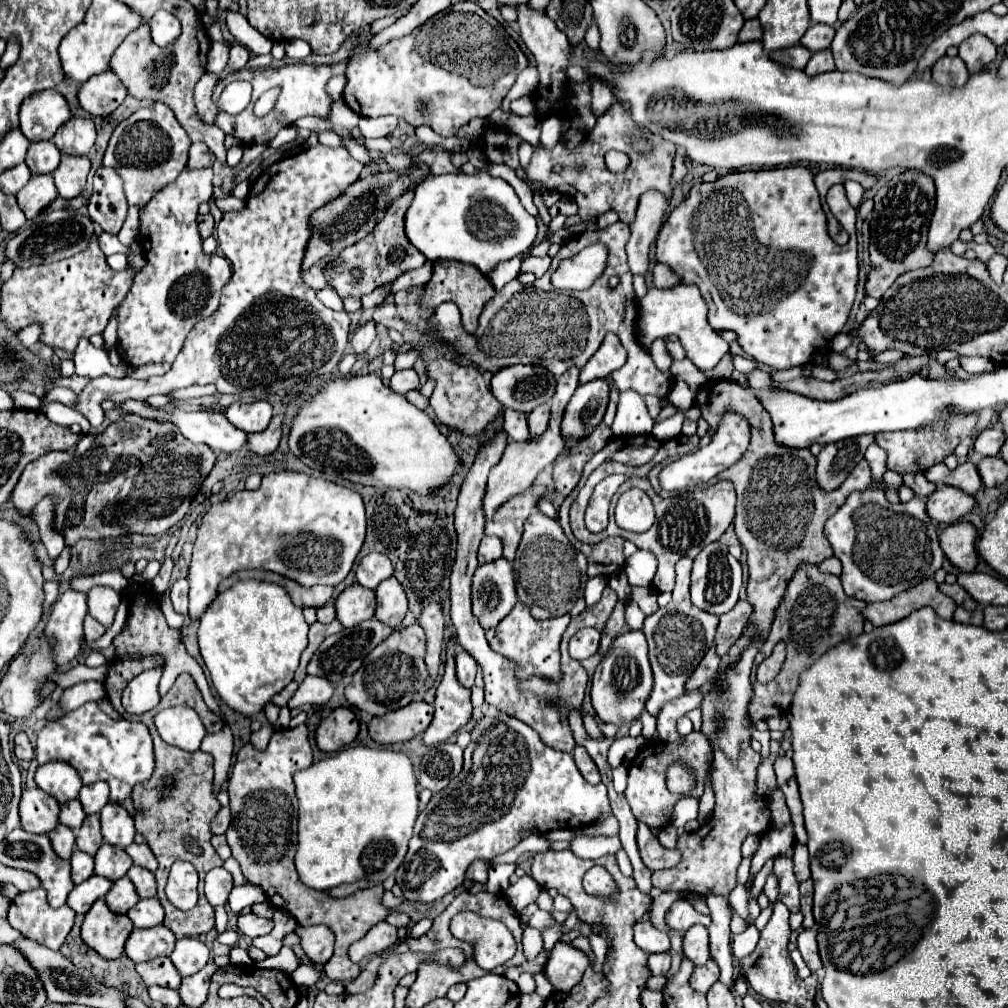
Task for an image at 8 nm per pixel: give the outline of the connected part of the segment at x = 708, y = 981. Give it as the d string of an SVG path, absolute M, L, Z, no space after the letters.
M710 959L704 967L696 967L696 969L694 969L690 985L696 987L698 991L706 993L706 991L708 991L708 989L718 981L718 977L720 977L720 969L718 969L716 961Z

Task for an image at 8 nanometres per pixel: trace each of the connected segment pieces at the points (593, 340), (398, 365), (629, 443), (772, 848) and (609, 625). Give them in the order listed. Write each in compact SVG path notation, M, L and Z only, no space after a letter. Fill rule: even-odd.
M616 221L614 225L606 227L606 229L600 229L600 231L584 231L580 235L574 235L570 237L562 249L558 251L558 255L552 259L549 270L544 274L544 277L536 279L532 285L522 285L518 279L512 279L510 283L506 283L486 305L484 305L484 311L480 315L480 325L476 329L476 333L466 333L466 329L462 327L462 321L460 321L460 309L456 307L456 303L448 301L448 303L442 303L438 309L434 309L432 317L428 319L428 337L432 339L442 339L444 343L452 345L456 349L456 353L460 355L460 359L464 363L470 363L470 365L476 365L478 369L482 371L488 371L488 373L498 373L502 367L510 367L510 365L518 365L518 363L524 363L524 365L542 365L546 369L550 369L552 375L562 375L566 369L572 367L572 363L576 367L582 367L600 347L606 331L612 331L620 337L624 349L628 351L628 361L624 363L624 367L620 371L614 371L612 373L612 379L614 379L614 387L618 391L626 391L626 389L634 389L636 393L640 395L656 395L656 397L666 397L670 387L672 387L672 377L668 373L660 373L650 357L650 353L640 345L636 343L634 345L634 319L636 319L636 307L634 307L634 291L632 291L632 273L630 273L630 267L628 267L628 257L626 257L626 241L628 241L628 225L624 225L622 221ZM592 243L604 243L608 247L608 265L604 269L604 273L592 283L590 289L586 291L560 291L560 289L552 289L551 275L554 269L558 267L558 263L562 259L568 259L568 257L574 257L576 253L580 253L584 247L592 245ZM610 277L620 277L620 283L618 287L610 289L608 287L608 279Z
M408 351L404 355L398 355L394 362L395 369L402 370L406 369L406 367L412 367L416 359L418 359L418 353L416 351Z
M636 435L636 437L614 437L602 451L598 451L584 467L584 475L582 481L586 481L586 477L600 467L604 461L618 461L624 465L632 465L632 467L640 467L646 465L656 451L660 449L660 441L656 441L652 435Z
M788 823L782 831L768 831L768 835L760 841L758 853L752 859L752 867L750 867L750 875L746 881L746 891L752 887L750 881L756 879L756 875L760 873L760 869L764 867L764 863L768 859L774 859L774 855L784 855L794 843L794 831L792 831L792 823Z
M618 601L610 619L606 621L606 627L602 631L602 641L600 641L600 655L606 655L606 651L610 649L612 641L616 635L620 635L626 629L626 603Z

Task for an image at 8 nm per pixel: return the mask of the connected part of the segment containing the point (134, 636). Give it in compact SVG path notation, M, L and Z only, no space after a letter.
M146 583L146 585L140 585L140 587L132 593L132 597L130 597L130 611L128 611L128 627L124 629L124 633L116 635L114 647L116 647L116 655L118 655L118 657L126 657L126 655L154 655L154 653L166 657L159 684L159 693L161 696L168 692L179 674L184 672L192 673L192 677L194 677L198 689L200 689L202 695L204 695L206 705L220 715L218 705L216 705L216 701L214 701L213 693L210 693L210 685L208 685L208 681L206 681L206 677L204 677L202 667L200 667L198 661L186 651L184 643L180 641L180 631L168 627L168 623L166 623L166 619L164 619L164 615L162 615L162 611L160 611L160 605L158 605L158 601L156 601L152 589L148 587L148 583Z

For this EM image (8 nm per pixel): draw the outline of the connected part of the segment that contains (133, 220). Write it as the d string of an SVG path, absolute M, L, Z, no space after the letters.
M130 207L130 209L128 209L128 217L126 217L124 225L122 225L122 231L118 233L120 243L126 245L126 247L128 247L128 245L136 239L136 235L138 235L138 225L140 225L140 221L138 221L138 211L140 211L140 207Z

